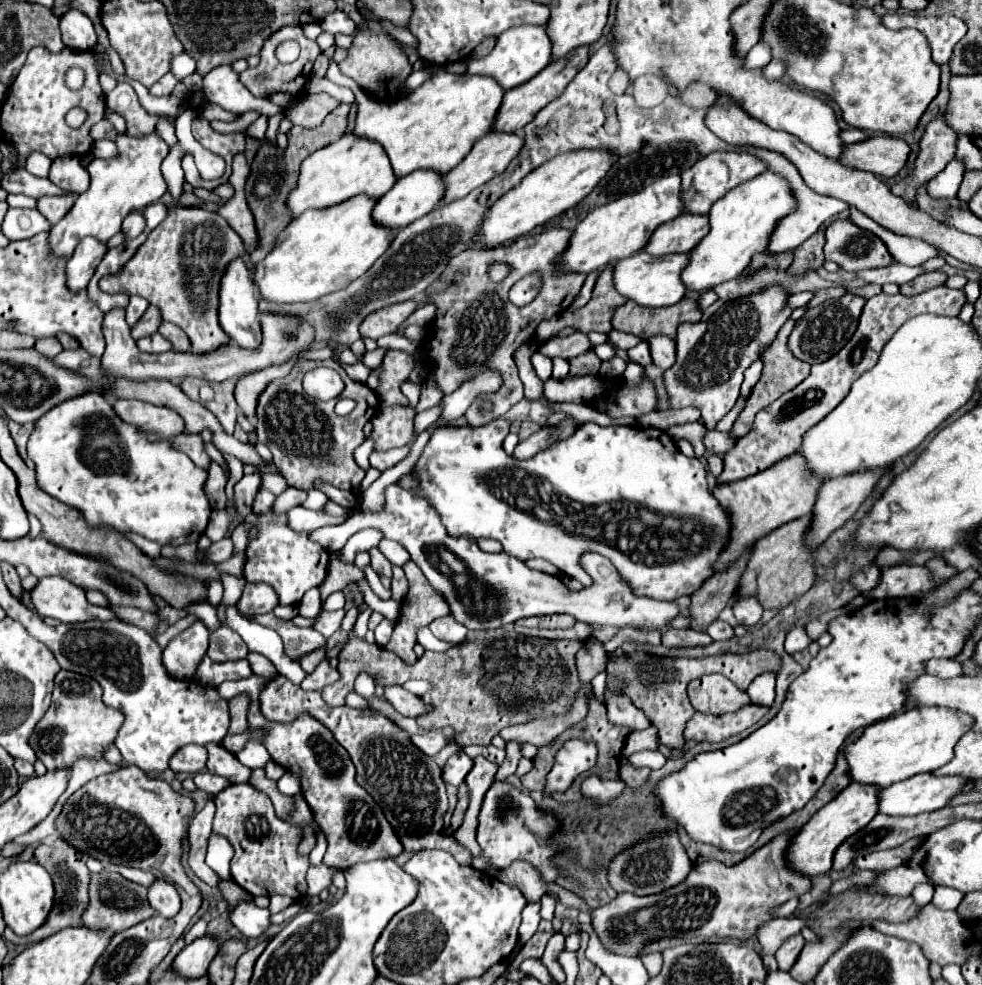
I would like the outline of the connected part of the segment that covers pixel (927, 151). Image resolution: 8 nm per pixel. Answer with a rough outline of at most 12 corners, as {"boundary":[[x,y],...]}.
{"boundary":[[944,116],[922,136],[920,156],[890,192],[914,204],[916,188],[956,156],[958,134]]}

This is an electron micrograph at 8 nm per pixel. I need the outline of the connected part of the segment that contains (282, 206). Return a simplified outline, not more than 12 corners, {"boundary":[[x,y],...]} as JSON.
{"boundary":[[350,104],[320,128],[294,126],[288,146],[266,138],[246,180],[260,246],[266,258],[292,220],[286,196],[308,154],[346,132]]}

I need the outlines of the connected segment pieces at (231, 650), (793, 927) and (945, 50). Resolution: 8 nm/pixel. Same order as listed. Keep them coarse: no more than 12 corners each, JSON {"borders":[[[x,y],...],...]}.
{"borders":[[[228,626],[210,634],[214,662],[246,658],[244,640]],[[772,918],[758,928],[764,954],[808,926],[800,918]],[[950,15],[882,17],[890,30],[916,28],[930,44],[932,60],[946,64],[966,24]]]}

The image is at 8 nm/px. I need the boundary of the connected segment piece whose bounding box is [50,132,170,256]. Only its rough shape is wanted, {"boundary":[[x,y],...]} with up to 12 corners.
{"boundary":[[156,132],[116,136],[90,162],[90,188],[52,226],[56,256],[108,242],[132,210],[166,194]]}

